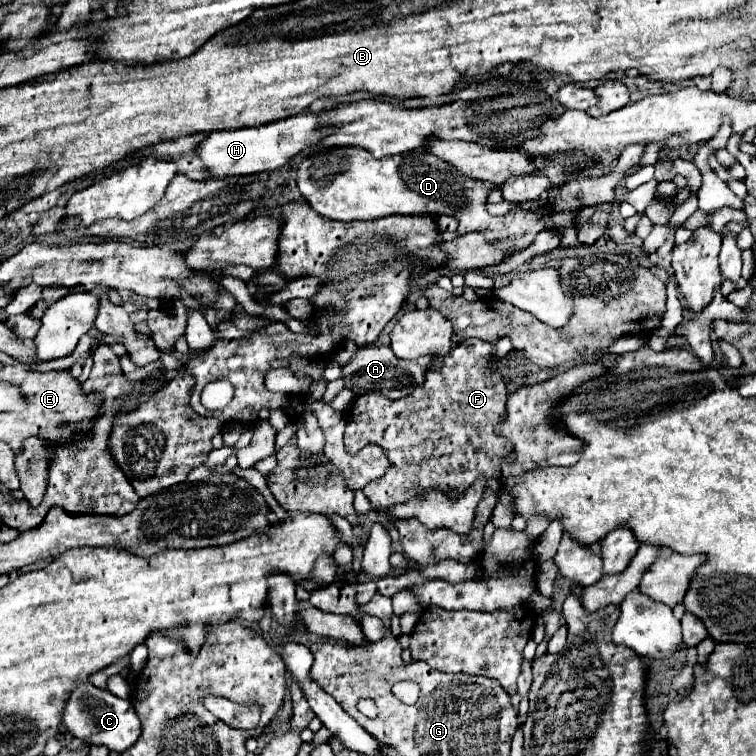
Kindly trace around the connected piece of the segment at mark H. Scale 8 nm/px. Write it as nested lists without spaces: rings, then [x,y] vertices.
[[[305,112],[291,118],[275,120],[257,128],[211,132],[203,142],[197,144],[195,150],[197,150],[197,158],[205,164],[207,172],[213,178],[271,172],[287,164],[301,150],[315,146],[325,136],[325,130],[317,132],[317,128],[321,128],[317,112]]]

